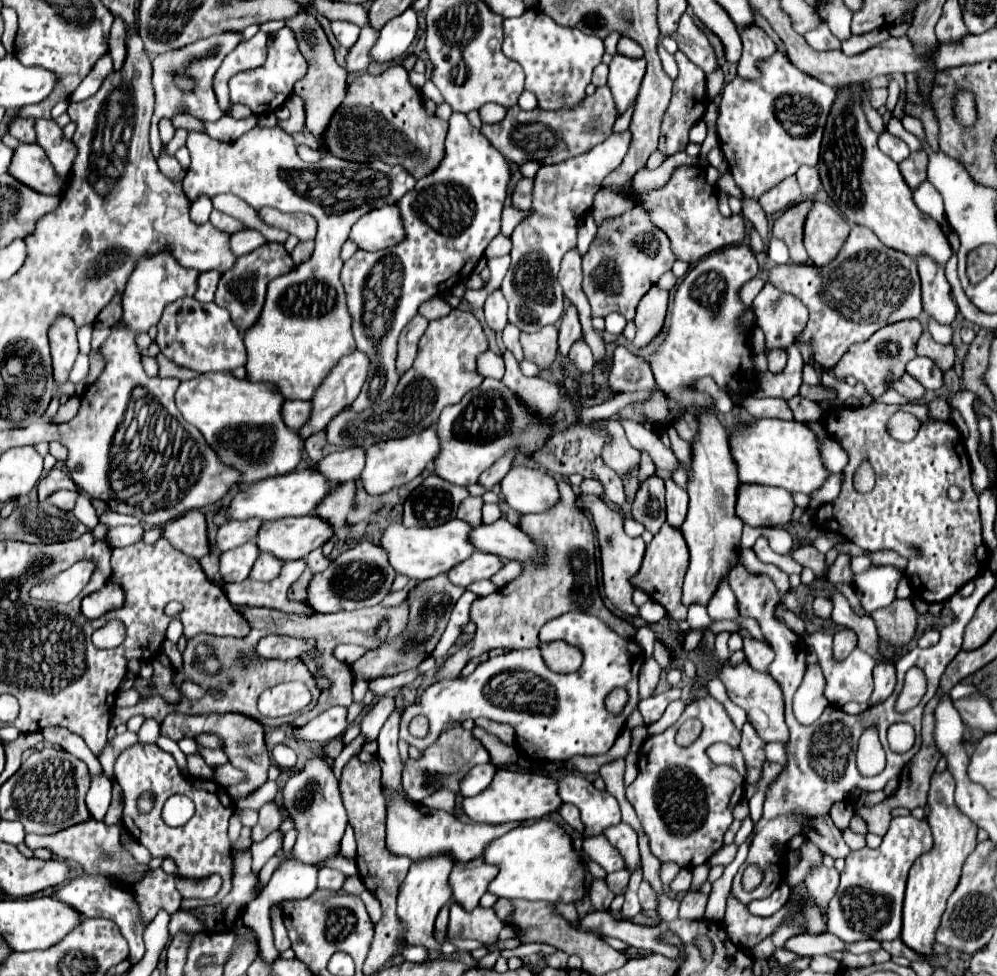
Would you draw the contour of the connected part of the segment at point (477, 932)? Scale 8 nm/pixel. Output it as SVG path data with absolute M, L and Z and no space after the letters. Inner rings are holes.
M458 902L450 906L450 938L474 938L482 944L494 944L502 928L504 924L498 914L494 914L494 908L478 906L472 912L466 912L462 910L462 906L458 906Z

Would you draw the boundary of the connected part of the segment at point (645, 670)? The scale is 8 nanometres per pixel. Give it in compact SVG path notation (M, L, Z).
M653 657L646 658L640 670L640 698L648 698L654 694L658 682L660 682L662 668Z

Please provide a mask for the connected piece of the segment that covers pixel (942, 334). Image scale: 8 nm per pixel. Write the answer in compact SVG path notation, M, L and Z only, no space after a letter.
M930 320L928 330L930 330L930 334L936 342L940 342L940 344L950 344L952 342L952 328L950 326L942 326L942 324Z

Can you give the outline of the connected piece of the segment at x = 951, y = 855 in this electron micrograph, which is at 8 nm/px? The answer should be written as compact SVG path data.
M934 772L930 778L930 792L928 792L928 824L934 836L934 846L914 866L908 874L908 892L904 898L904 918L902 918L902 940L912 950L932 956L932 944L934 944L934 932L940 924L940 918L946 910L946 900L954 892L960 870L968 854L976 848L976 832L978 828L970 818L964 818L964 814L954 804L954 778L950 772Z

